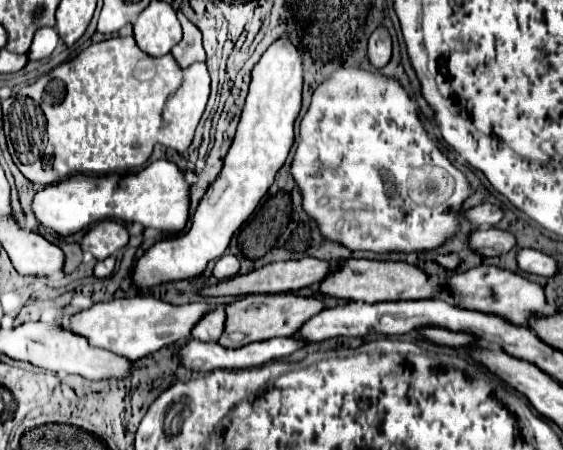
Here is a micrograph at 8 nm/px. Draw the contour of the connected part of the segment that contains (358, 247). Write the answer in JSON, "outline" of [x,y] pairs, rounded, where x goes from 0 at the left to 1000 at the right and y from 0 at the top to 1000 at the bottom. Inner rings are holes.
{"outline":[[[606,149],[577,184],[570,184],[556,207],[556,224],[549,233],[549,247],[535,269],[535,313],[531,313],[531,327],[524,336],[524,353],[520,353],[520,367],[517,367],[517,389],[524,393],[531,420],[538,424],[538,464],[563,491],[567,513],[570,513],[574,527],[581,527],[588,536],[602,536],[613,549],[620,549],[623,558],[666,558],[666,562],[684,562],[684,558],[719,558],[719,562],[726,562],[726,558],[762,558],[762,553],[773,553],[773,549],[787,544],[812,513],[812,500],[819,491],[819,469],[815,469],[819,451],[840,431],[840,422],[822,387],[783,340],[785,336],[780,336],[766,318],[758,291],[751,287],[751,278],[741,260],[741,233],[730,224],[723,202],[702,176],[687,176],[680,167],[652,162],[652,158],[641,158],[641,153],[631,153],[631,149],[627,153]],[[758,362],[790,371],[808,393],[808,402],[812,402],[808,429],[801,433],[801,442],[794,451],[776,456],[776,460],[719,460],[719,402],[726,398],[726,384],[734,376],[741,376],[748,367],[758,367]]]}

